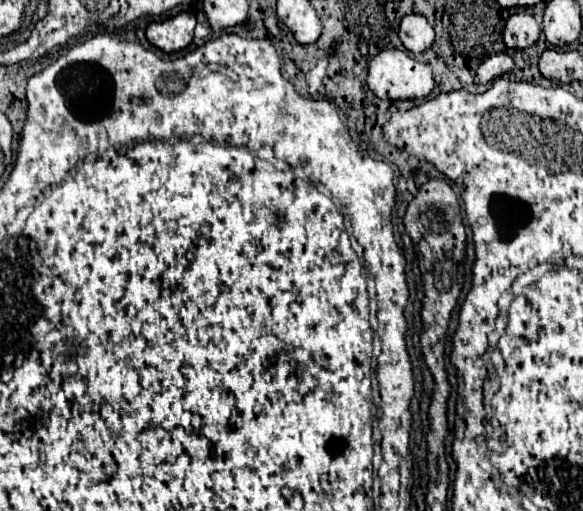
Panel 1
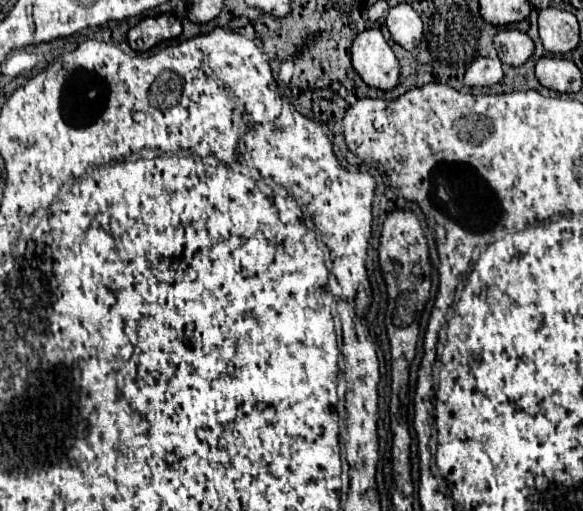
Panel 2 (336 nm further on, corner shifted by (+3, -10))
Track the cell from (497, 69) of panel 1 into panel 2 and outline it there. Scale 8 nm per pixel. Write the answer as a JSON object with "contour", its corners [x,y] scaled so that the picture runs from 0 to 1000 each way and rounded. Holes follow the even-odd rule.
{"contour":[[[816,114],[799,137],[796,164],[806,172],[830,172],[861,157],[861,125],[854,114]]]}

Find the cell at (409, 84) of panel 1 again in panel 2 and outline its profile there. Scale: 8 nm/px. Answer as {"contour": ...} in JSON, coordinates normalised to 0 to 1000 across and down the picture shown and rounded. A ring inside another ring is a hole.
{"contour":[[[648,55],[614,63],[604,78],[604,129],[621,157],[652,176],[672,176],[686,157],[686,125]]]}

